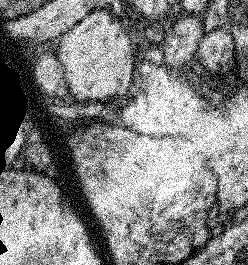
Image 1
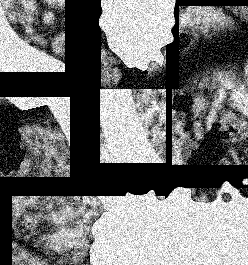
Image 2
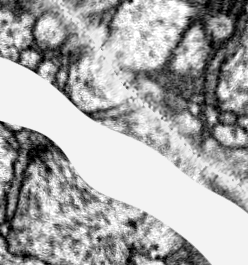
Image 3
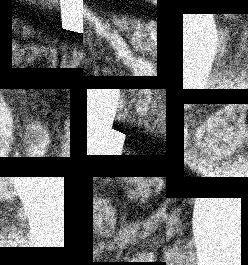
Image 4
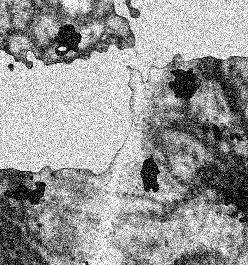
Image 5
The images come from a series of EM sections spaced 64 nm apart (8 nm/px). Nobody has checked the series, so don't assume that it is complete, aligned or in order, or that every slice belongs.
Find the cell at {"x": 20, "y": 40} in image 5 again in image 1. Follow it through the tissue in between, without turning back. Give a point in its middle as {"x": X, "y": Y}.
{"x": 216, "y": 52}

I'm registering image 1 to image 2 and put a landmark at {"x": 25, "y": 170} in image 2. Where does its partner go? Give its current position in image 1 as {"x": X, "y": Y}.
{"x": 159, "y": 210}

